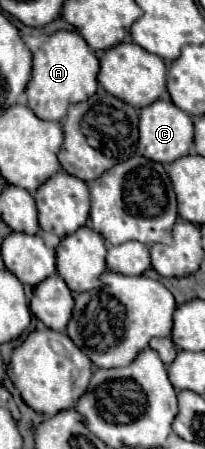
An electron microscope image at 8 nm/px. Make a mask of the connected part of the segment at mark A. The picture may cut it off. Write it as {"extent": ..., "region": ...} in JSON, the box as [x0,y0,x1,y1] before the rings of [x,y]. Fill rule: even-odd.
{"extent":[26,30,100,122],"region":[[[58,30],[34,52],[32,78],[26,88],[28,106],[42,120],[58,122],[66,116],[70,104],[86,100],[96,92],[98,72],[100,72],[100,62],[94,50],[86,44],[86,40],[78,32]]]}

